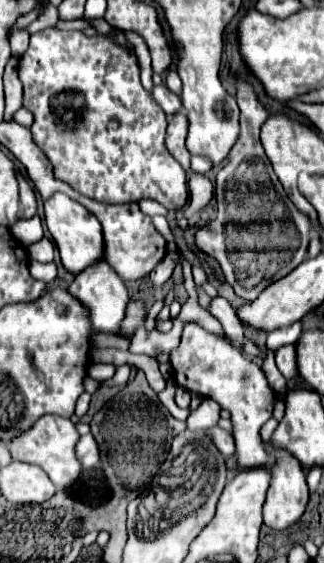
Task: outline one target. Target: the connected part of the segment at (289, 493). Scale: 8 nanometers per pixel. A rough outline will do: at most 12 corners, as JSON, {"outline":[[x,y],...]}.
{"outline":[[274,453],[264,523],[284,531],[306,511],[308,485],[290,453]]}

